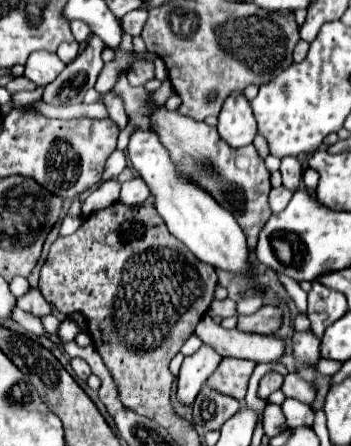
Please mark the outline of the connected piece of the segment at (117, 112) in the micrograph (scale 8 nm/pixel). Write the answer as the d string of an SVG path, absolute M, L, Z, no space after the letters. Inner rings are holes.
M90 90L88 94L86 94L86 98L84 98L84 102L86 104L90 104L90 102L102 102L104 106L106 106L106 110L108 110L108 116L120 126L120 130L126 126L126 112L124 112L124 102L122 102L122 98L118 96L118 94L114 94L114 92L108 92L108 94L98 94L96 90Z

